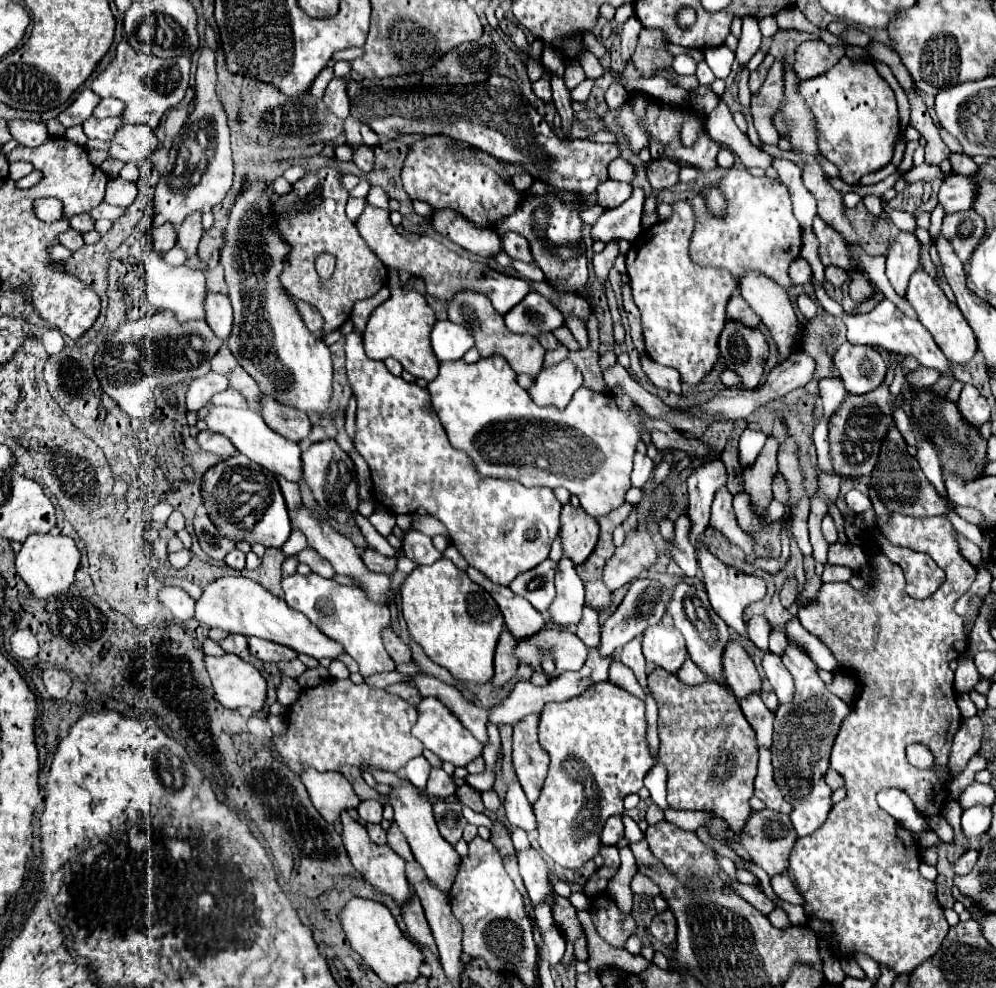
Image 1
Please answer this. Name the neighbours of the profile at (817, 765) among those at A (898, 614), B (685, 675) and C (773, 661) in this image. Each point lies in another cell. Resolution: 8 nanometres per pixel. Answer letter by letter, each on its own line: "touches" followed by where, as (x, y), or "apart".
A: touches (837, 734)
B: apart
C: touches (791, 679)

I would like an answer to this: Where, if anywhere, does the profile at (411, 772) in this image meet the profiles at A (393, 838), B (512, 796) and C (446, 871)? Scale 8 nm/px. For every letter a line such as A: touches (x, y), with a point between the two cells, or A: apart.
A: apart
B: apart
C: touches (412, 784)

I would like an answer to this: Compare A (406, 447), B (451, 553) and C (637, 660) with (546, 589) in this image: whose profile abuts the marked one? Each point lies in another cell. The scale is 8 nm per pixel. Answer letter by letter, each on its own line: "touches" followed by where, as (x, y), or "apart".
A: touches (529, 570)
B: apart
C: apart

